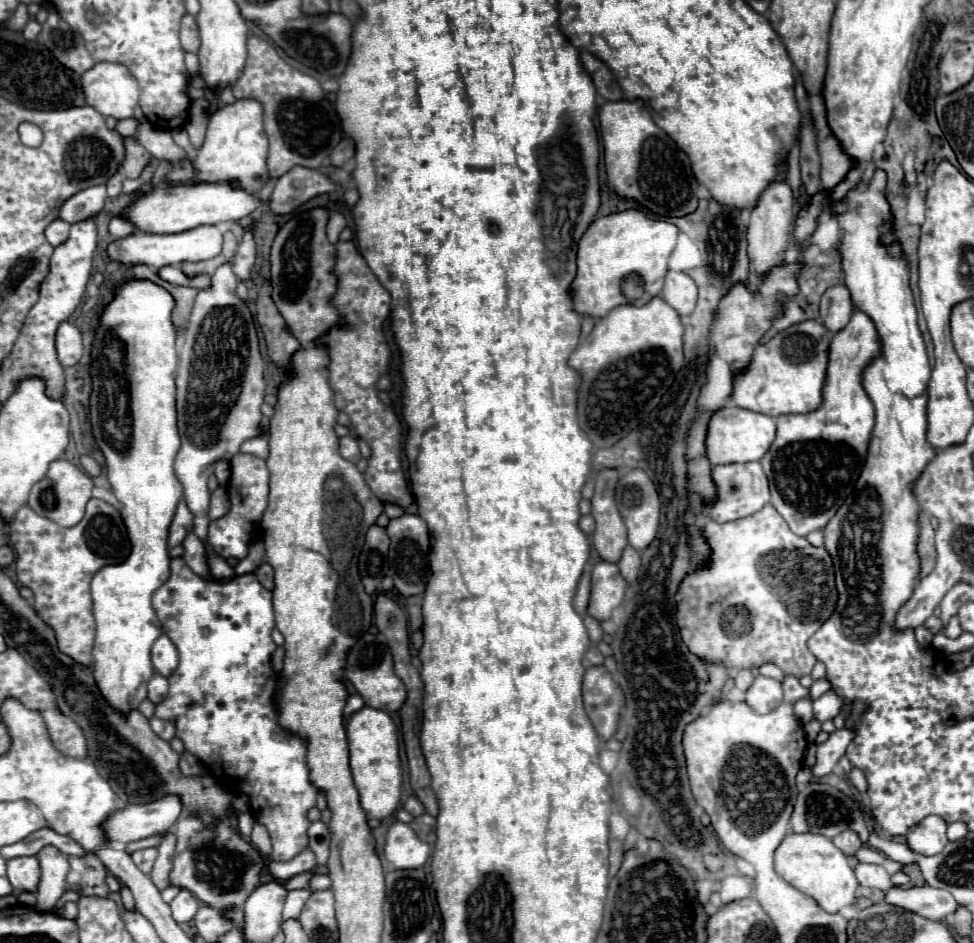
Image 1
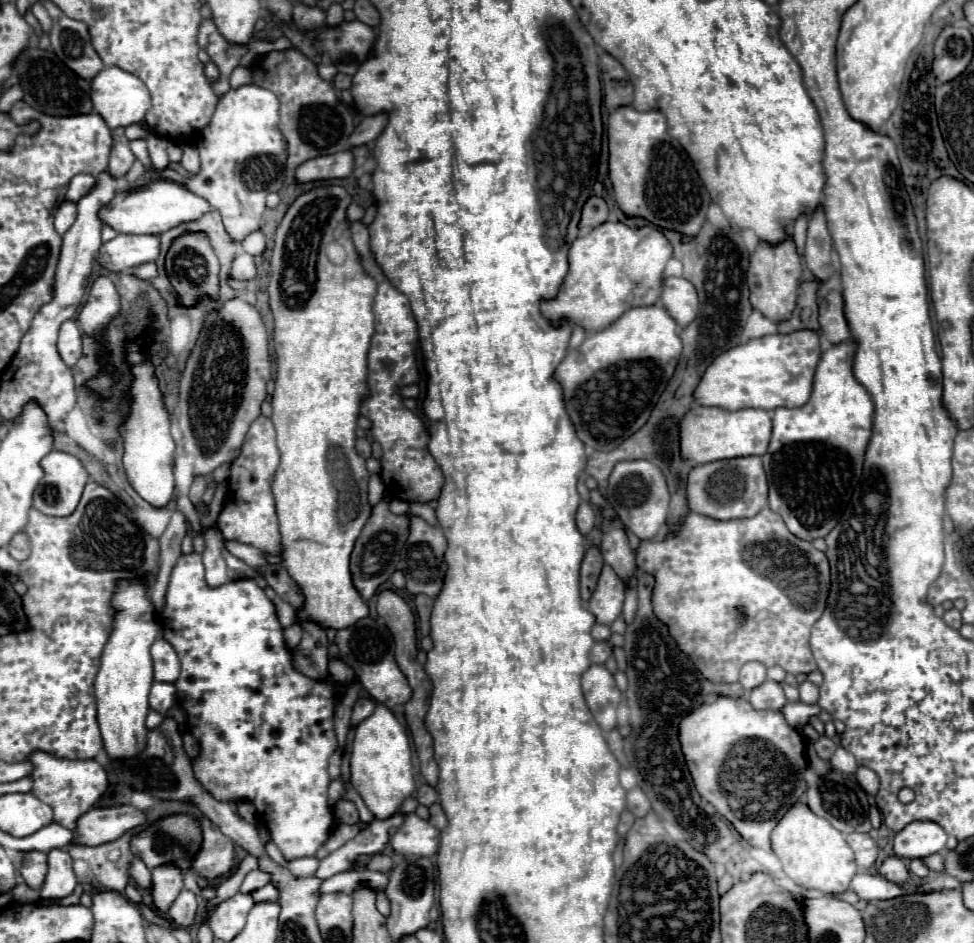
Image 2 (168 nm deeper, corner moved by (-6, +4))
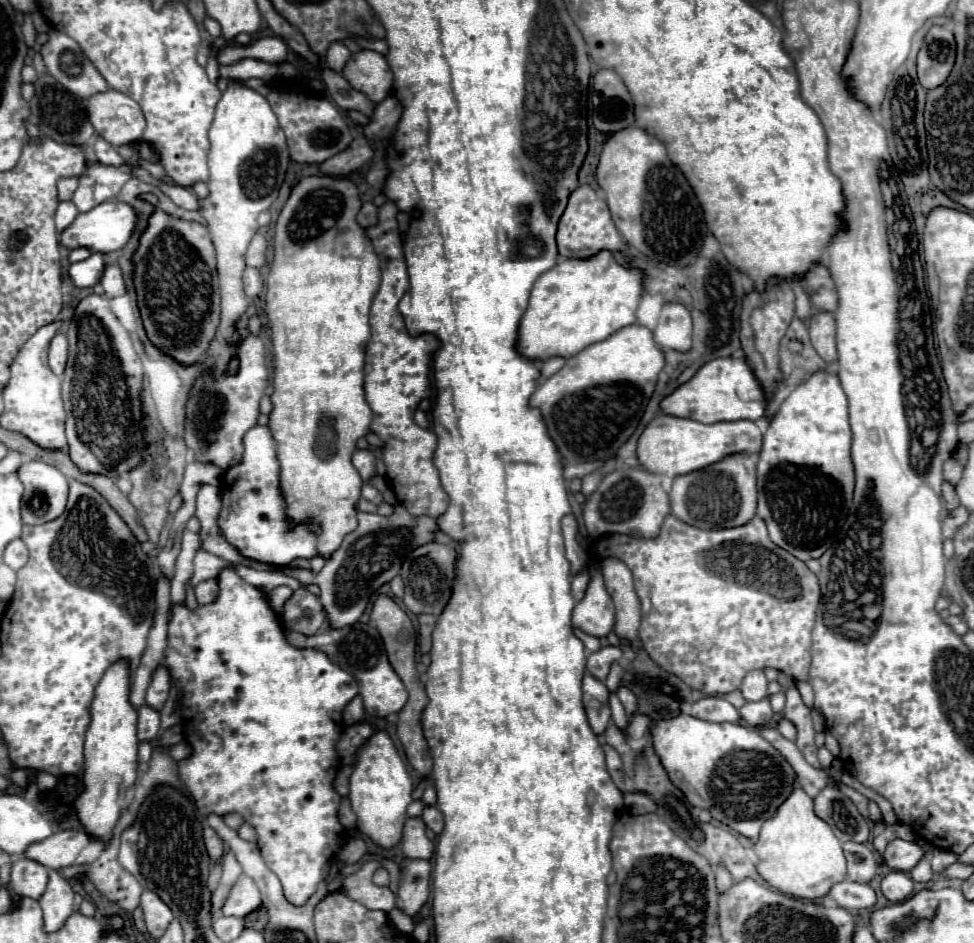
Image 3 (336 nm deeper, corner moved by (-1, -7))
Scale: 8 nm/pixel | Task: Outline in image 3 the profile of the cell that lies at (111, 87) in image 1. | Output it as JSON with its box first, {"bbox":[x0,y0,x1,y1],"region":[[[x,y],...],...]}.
{"bbox":[88,90,146,146],"region":[[[106,90],[90,96],[88,118],[98,136],[112,146],[140,142],[146,128],[140,104],[118,90]]]}

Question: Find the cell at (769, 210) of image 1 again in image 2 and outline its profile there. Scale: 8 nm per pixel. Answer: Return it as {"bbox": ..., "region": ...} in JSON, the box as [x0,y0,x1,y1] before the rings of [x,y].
{"bbox":[747,239,801,323],"region":[[[785,239],[779,245],[759,243],[757,251],[751,255],[751,263],[747,269],[747,287],[749,287],[749,301],[753,309],[759,309],[763,317],[781,323],[791,317],[797,305],[797,293],[801,283],[801,259],[795,251],[793,239]]]}

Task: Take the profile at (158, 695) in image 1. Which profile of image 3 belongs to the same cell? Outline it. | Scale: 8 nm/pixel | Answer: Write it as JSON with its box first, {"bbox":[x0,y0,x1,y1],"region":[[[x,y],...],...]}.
{"bbox":[138,704,160,740],"region":[[[148,704],[138,708],[138,740],[154,740],[160,734],[160,712]]]}

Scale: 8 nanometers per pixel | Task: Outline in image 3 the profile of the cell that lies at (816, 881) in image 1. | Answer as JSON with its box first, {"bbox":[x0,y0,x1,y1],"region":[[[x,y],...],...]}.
{"bbox":[754,790,846,898],"region":[[[794,790],[786,804],[778,808],[774,820],[766,820],[754,850],[760,856],[760,876],[772,888],[794,898],[824,898],[834,884],[846,880],[846,858],[842,852],[842,842],[834,836],[834,832],[830,832],[830,826],[824,820],[814,816],[812,798],[804,790]]]}

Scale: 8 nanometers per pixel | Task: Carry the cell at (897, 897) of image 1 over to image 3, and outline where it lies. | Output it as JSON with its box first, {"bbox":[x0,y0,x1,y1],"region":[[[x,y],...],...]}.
{"bbox":[828,880,876,910],"region":[[[852,880],[834,884],[834,888],[828,892],[828,898],[846,910],[862,910],[876,904],[876,892],[868,884]]]}

